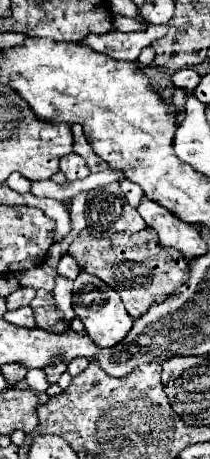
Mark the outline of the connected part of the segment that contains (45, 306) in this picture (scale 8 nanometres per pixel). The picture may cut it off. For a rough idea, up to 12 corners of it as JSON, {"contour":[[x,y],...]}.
{"contour":[[36,292],[30,306],[40,328],[60,332],[60,320],[50,292]]}

